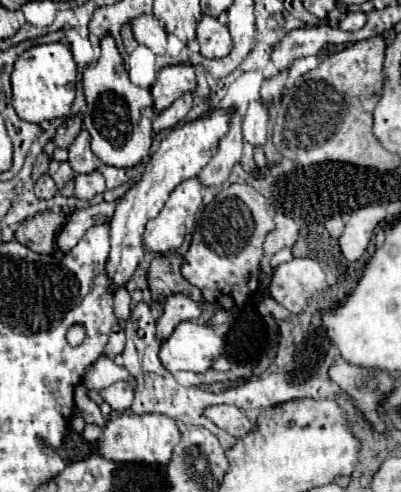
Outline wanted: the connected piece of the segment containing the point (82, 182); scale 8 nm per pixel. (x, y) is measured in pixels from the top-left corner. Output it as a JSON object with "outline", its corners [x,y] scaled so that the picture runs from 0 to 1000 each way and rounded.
{"outline":[[[237,346],[227,354],[192,354],[187,358],[187,402],[192,407],[227,407],[232,398],[262,390],[262,366],[257,358]]]}

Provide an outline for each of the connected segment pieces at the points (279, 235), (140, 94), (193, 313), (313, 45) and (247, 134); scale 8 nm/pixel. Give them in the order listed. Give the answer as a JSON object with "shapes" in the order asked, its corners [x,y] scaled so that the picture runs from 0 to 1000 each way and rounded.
{"shapes":[[[[691,435],[686,455],[691,455],[691,463],[676,476],[666,476],[666,488],[661,488],[661,516],[656,516],[661,549],[671,549],[676,520],[691,508],[711,504],[711,500],[731,500],[741,492],[741,480],[746,480],[746,459],[726,443],[716,443],[716,439]]],[[[262,73],[252,81],[252,118],[207,146],[207,187],[222,220],[217,240],[207,240],[207,256],[227,272],[232,313],[257,333],[287,341],[332,341],[357,325],[357,317],[372,313],[377,240],[387,228],[372,183],[327,171],[317,146],[302,134],[307,122],[282,73]]],[[[456,598],[421,602],[416,614],[411,614],[411,630],[406,630],[401,646],[392,650],[392,687],[397,687],[397,695],[416,691],[431,679],[431,671],[446,654],[491,650],[501,638],[506,638],[506,630],[486,610],[456,602]]],[[[815,49],[786,57],[741,57],[686,93],[676,122],[696,142],[716,142],[741,118],[791,114],[815,89],[840,89],[840,57]]],[[[651,203],[626,207],[606,236],[606,285],[626,297],[656,297],[666,285],[666,215]]]]}

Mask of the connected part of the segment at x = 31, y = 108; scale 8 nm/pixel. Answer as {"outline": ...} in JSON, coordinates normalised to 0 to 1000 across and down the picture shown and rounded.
{"outline":[[[97,89],[77,102],[57,106],[27,154],[32,171],[32,220],[42,236],[62,248],[102,252],[107,244],[137,244],[177,232],[177,211],[187,203],[187,163],[192,163],[192,130],[167,89]]]}

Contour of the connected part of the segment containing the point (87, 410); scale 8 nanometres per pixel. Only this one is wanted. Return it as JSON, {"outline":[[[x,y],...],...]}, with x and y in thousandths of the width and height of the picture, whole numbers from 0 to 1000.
{"outline":[[[197,783],[185,795],[187,825],[202,835],[202,846],[219,862],[237,862],[252,870],[262,866],[262,848],[252,841],[247,825],[222,809],[222,793]]]}

